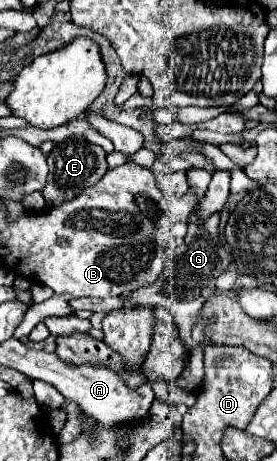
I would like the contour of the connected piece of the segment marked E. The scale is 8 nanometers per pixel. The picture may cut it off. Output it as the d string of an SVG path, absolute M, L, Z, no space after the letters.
M65 138L63 142L55 144L55 148L47 156L47 166L49 166L49 176L47 176L47 184L43 188L43 198L45 198L45 202L51 202L53 206L73 198L81 190L93 186L107 172L103 148L89 144L85 138Z

